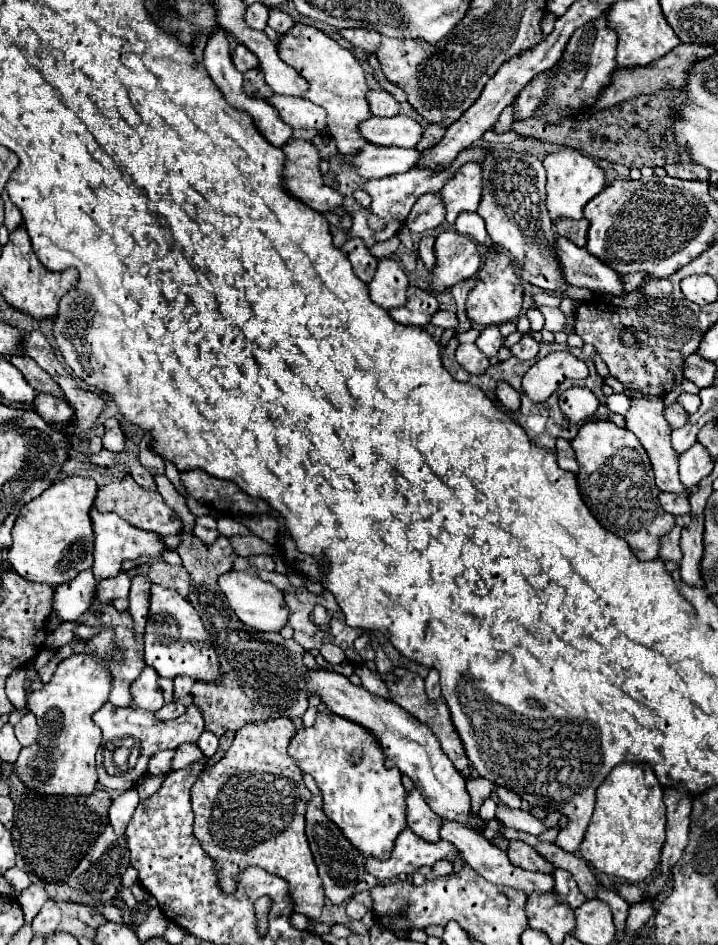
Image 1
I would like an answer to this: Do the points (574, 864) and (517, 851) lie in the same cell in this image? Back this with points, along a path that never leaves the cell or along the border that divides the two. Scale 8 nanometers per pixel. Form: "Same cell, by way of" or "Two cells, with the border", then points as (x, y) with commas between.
Two cells, with the border (509, 841), (521, 840), (528, 844), (528, 846), (532, 846), (542, 858), (549, 860), (555, 869)

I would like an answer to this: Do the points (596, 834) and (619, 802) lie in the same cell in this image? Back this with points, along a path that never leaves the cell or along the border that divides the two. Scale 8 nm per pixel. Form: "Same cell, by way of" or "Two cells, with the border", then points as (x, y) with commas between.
Same cell, by way of (611, 820)

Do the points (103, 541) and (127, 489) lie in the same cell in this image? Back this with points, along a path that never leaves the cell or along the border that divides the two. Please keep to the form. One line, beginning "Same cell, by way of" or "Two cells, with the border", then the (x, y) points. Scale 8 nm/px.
Two cells, with the border (94, 506), (100, 512), (115, 512), (124, 520), (136, 526), (136, 528), (155, 532), (161, 537)

